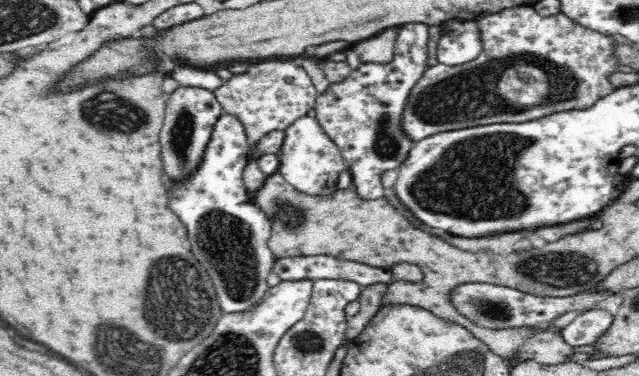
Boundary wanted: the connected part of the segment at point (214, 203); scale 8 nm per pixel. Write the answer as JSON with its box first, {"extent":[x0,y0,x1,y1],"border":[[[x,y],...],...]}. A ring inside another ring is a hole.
{"extent":[165,112,277,313],"border":[[[223,112],[215,123],[205,153],[201,156],[201,162],[197,164],[197,170],[181,180],[165,177],[168,206],[187,226],[193,256],[207,268],[224,313],[246,311],[260,302],[270,288],[267,278],[277,259],[268,245],[272,235],[271,221],[261,207],[254,203],[253,193],[248,190],[243,180],[245,167],[252,159],[249,153],[244,124],[234,114]]]}

